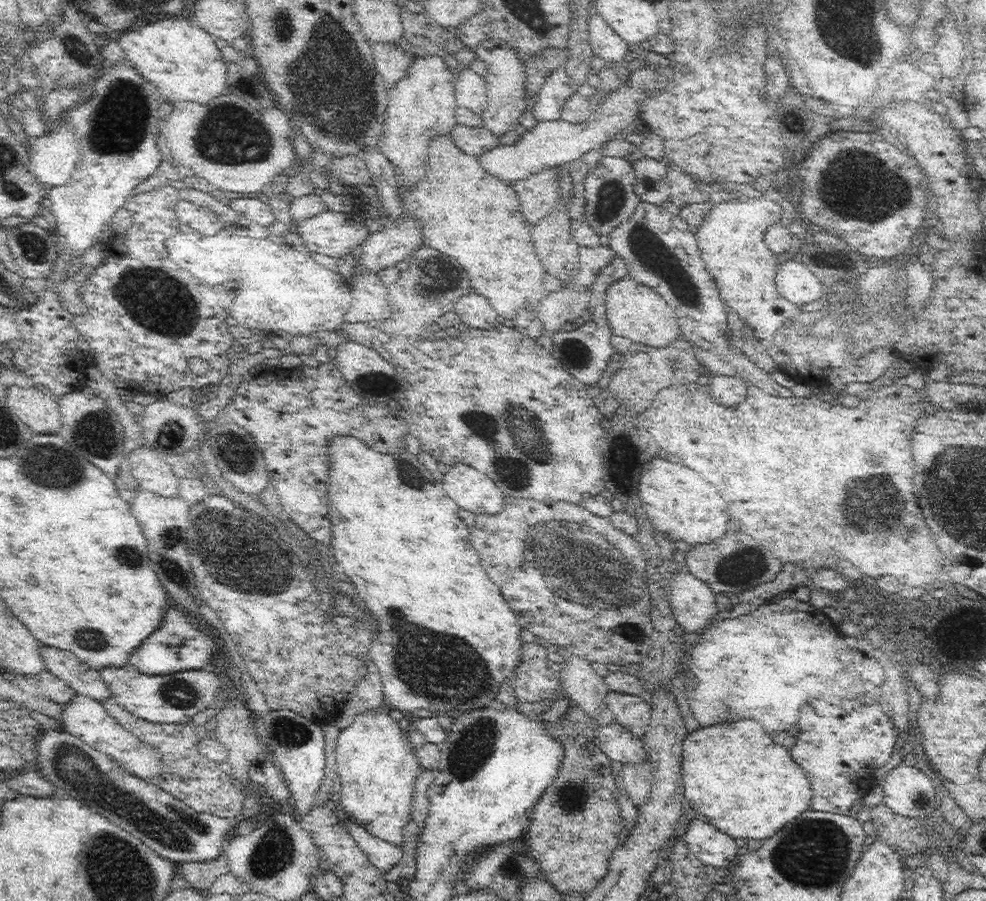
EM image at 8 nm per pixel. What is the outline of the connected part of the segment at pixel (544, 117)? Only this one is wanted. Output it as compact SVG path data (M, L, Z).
M562 67L554 69L543 82L528 110L537 121L560 120L564 102L570 96L570 84Z

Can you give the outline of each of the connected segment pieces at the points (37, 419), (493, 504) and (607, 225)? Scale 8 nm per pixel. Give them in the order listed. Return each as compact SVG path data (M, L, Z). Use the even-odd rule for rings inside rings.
M21 384L10 385L4 401L34 432L57 433L63 423L59 398L44 396L36 388Z
M462 463L444 470L444 491L456 504L472 514L496 516L504 510L506 496L482 472Z
M606 157L596 165L596 168L591 169L584 180L583 221L604 241L617 226L632 218L641 201L632 189L633 178L630 163L626 159Z

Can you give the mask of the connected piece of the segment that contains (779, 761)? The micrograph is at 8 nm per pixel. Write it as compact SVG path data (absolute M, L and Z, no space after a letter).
M754 718L698 728L683 738L682 756L683 785L690 806L696 810L706 810L706 818L710 818L710 822L718 822L716 826L722 832L731 834L743 843L751 839L767 839L810 808L813 790L804 770L794 762L790 750L776 744Z

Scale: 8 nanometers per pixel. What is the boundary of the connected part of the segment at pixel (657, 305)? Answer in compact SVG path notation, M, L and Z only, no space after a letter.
M628 275L608 287L605 303L605 315L616 336L630 338L631 341L657 349L664 348L682 337L671 306L650 287L637 284Z

